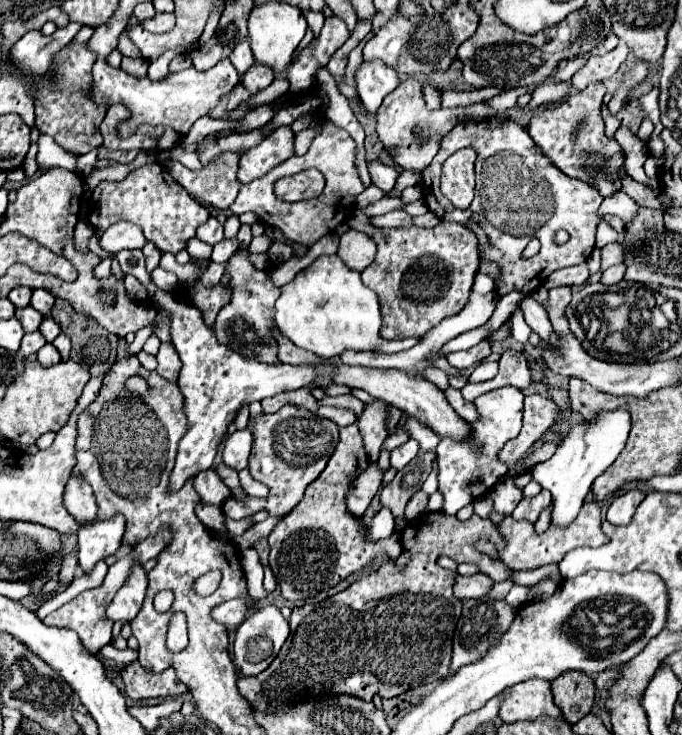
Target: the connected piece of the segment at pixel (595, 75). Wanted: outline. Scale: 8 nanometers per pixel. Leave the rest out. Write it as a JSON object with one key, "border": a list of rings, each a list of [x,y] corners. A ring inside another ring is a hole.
{"border":[[[618,43],[618,47],[614,51],[608,51],[606,55],[590,57],[588,63],[572,77],[572,85],[578,91],[582,91],[590,83],[600,83],[600,81],[610,79],[620,69],[620,65],[626,61],[628,53],[630,53],[630,49],[624,43]]]}

